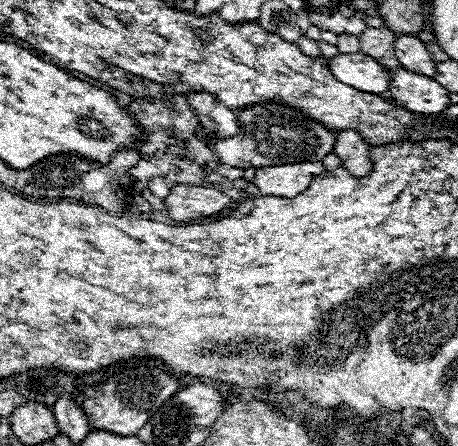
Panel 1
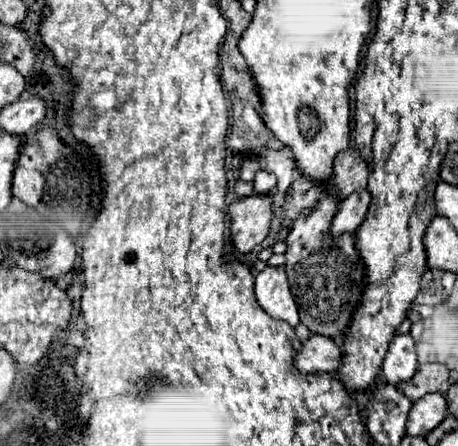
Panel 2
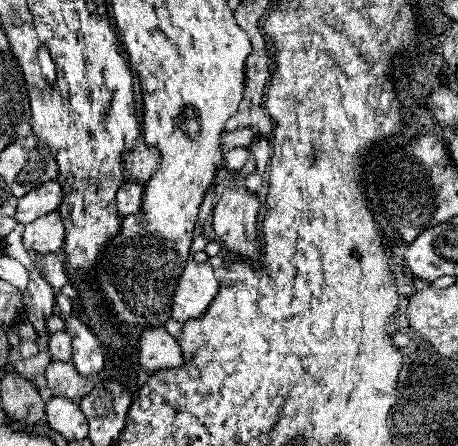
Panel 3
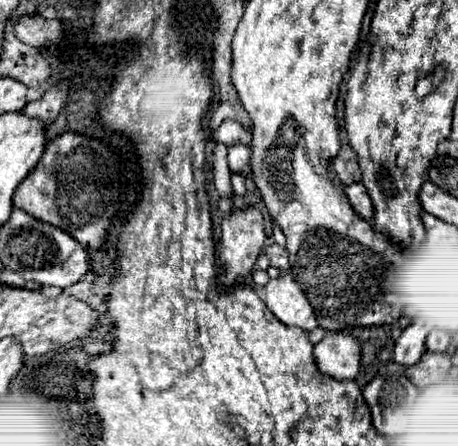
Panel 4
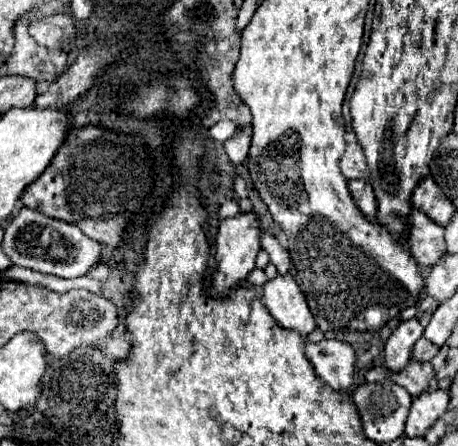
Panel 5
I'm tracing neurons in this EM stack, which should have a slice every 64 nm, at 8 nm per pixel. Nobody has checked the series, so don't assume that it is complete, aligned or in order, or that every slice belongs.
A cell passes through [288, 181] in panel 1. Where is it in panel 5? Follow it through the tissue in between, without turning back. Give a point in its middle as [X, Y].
[287, 305]

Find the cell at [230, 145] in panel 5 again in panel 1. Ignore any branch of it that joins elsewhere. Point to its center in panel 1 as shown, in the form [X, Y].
[160, 186]

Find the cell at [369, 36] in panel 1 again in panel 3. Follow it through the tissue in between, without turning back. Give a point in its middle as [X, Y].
[61, 379]

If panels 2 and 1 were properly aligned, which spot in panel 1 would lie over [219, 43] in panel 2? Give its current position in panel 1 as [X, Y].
[16, 193]

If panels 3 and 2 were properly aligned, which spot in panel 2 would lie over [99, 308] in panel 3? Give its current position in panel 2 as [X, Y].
[379, 321]

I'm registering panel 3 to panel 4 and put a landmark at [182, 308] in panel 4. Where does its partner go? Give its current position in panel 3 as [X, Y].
[311, 299]

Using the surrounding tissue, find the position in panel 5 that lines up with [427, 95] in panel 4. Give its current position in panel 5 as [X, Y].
[429, 93]

